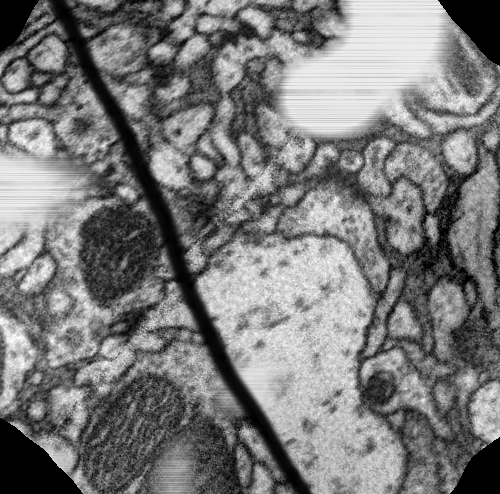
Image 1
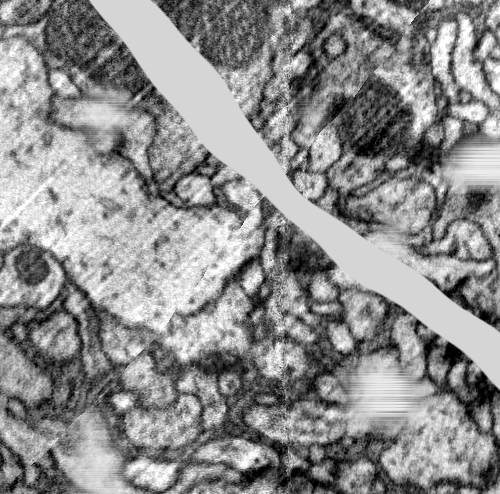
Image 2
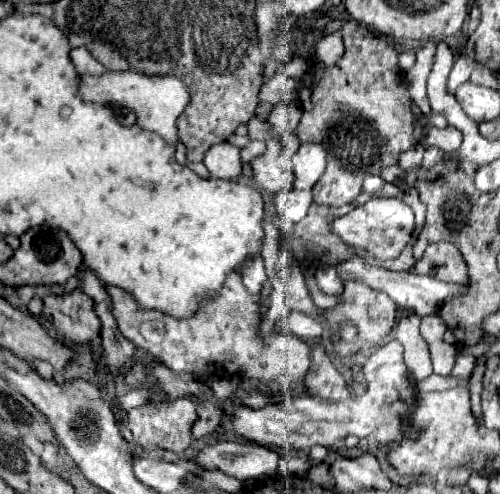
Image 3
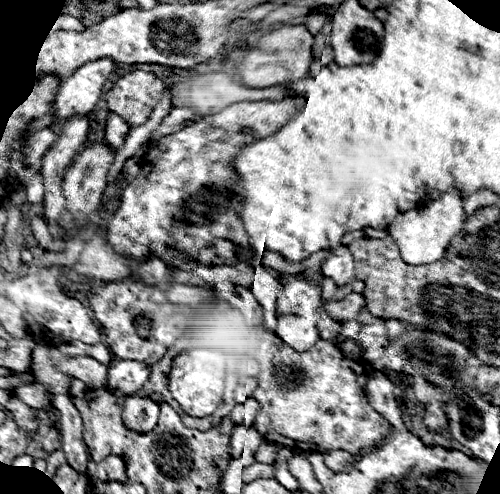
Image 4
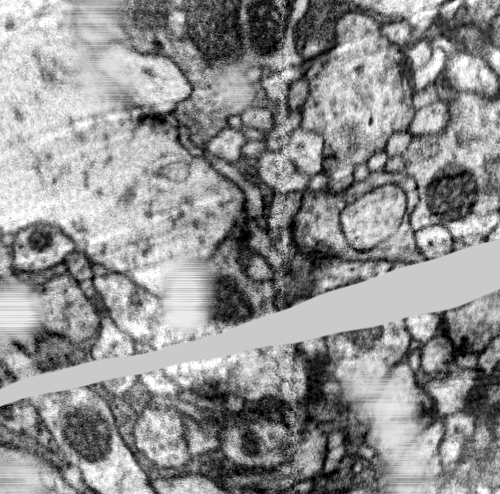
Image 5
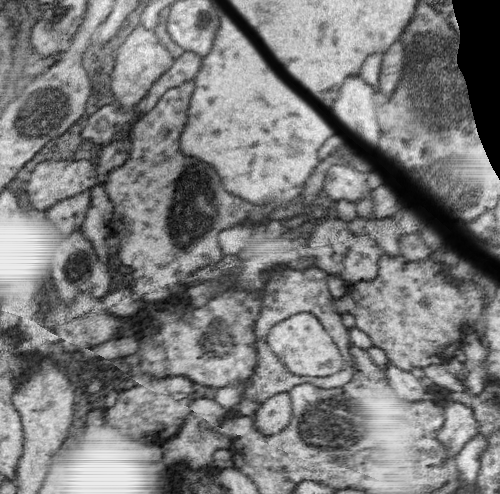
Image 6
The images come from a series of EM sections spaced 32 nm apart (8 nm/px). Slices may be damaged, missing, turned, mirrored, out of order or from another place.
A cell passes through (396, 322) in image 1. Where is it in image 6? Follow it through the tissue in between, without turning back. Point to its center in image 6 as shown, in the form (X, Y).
(139, 61)

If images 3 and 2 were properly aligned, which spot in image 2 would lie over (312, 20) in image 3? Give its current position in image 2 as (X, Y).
(316, 17)

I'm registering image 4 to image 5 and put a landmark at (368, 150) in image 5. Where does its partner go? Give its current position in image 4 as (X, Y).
(264, 381)

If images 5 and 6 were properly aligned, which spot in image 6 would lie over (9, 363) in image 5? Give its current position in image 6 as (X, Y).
(82, 28)

